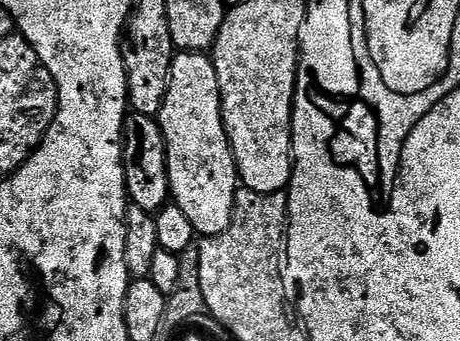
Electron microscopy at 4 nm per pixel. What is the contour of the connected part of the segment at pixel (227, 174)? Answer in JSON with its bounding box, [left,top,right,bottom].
[157,51,241,236]

